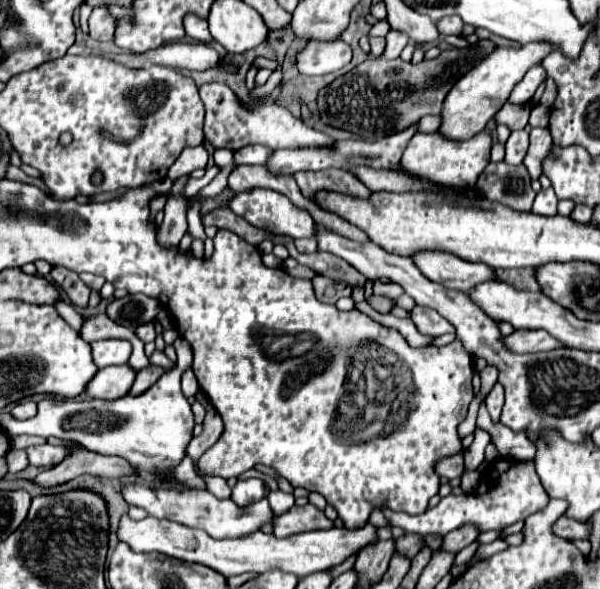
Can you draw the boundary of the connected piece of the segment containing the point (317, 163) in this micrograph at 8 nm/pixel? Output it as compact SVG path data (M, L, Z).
M412 125L404 131L392 133L378 141L336 141L332 147L302 147L302 149L278 149L268 161L268 169L276 175L292 175L296 171L324 171L324 169L348 169L348 167L374 167L374 169L388 169L400 163L400 157L416 133L418 125Z

